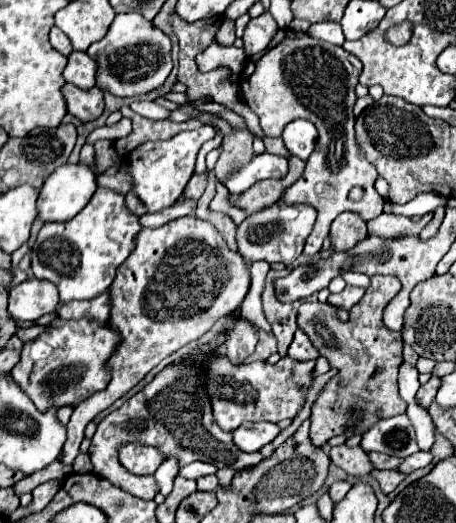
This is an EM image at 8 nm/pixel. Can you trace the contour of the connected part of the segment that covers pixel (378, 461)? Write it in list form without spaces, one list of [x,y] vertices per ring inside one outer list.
[[[370,452],[368,456],[370,456],[372,466],[380,468],[380,470],[384,470],[384,468],[396,468],[402,462],[400,458],[394,458],[394,456],[388,456],[388,454],[380,454],[380,452]]]

